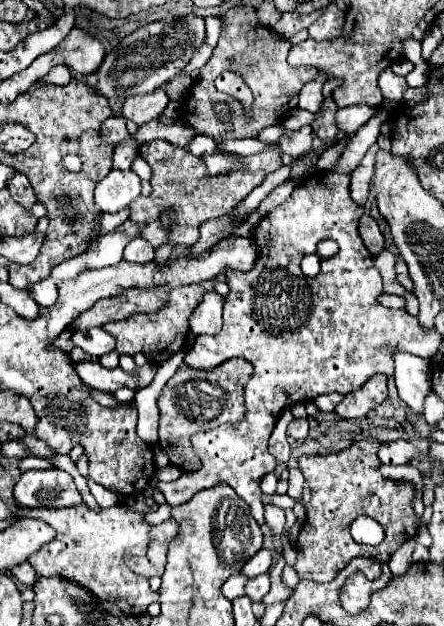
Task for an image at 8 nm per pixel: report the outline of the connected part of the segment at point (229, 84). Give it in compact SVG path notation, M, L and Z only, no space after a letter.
M226 72L226 74L220 74L220 78L216 78L215 87L218 91L228 93L232 98L236 98L244 112L250 112L252 110L252 102L254 102L254 96L250 92L250 88L244 84L244 80L240 78L240 74L234 74L234 72Z

